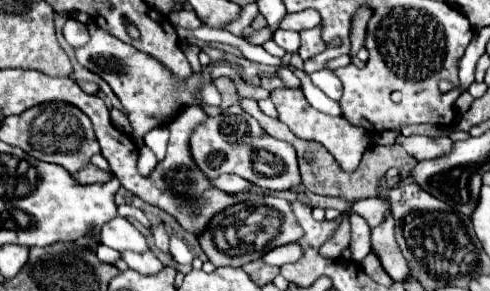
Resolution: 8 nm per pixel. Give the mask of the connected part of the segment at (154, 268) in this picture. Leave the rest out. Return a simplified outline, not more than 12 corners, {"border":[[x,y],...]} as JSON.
{"border":[[121,252],[129,268],[151,274],[163,264],[153,252]]}

